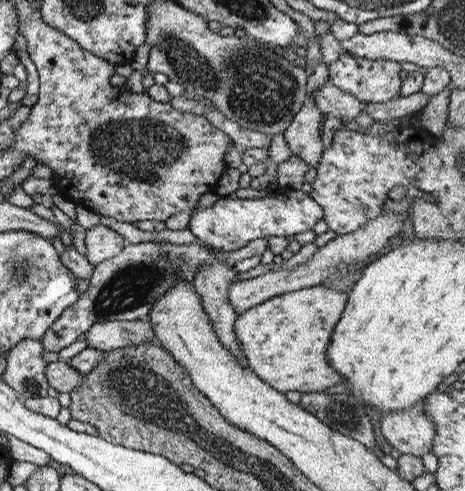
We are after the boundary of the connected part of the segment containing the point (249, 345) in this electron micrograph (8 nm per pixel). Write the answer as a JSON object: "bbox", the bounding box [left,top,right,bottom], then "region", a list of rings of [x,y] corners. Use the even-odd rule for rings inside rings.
{"bbox":[234,284,348,394],"region":[[[320,284],[279,294],[239,315],[234,322],[234,331],[240,349],[248,359],[248,366],[281,393],[290,390],[302,394],[322,392],[338,382],[344,382],[344,375],[332,369],[326,350],[348,298],[346,291]]]}

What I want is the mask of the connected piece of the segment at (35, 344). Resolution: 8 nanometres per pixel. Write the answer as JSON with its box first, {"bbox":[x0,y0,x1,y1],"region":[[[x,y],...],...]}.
{"bbox":[2,338,50,398],"region":[[[24,338],[8,353],[2,379],[20,398],[48,395],[50,386],[46,380],[46,366],[49,362],[44,360],[42,352],[44,348],[40,340]]]}

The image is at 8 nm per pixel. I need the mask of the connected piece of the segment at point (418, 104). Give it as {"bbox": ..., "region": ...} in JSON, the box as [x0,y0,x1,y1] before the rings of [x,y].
{"bbox":[362,90,430,125],"region":[[[420,90],[405,97],[398,96],[385,103],[366,103],[362,114],[368,114],[376,121],[388,122],[389,125],[392,125],[407,117],[420,115],[424,106],[430,102],[428,95]]]}

